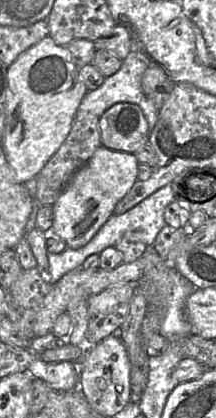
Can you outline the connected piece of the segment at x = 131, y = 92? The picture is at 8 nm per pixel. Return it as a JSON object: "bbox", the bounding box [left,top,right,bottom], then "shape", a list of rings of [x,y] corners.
{"bbox":[76,50,160,132],"shape":[[[131,50],[126,58],[122,60],[122,65],[116,73],[106,77],[97,89],[88,91],[85,94],[76,112],[89,112],[100,117],[109,107],[116,103],[134,103],[142,109],[148,122],[149,132],[151,132],[158,120],[160,109],[145,96],[141,86],[143,73],[150,64],[149,58],[144,54]]]}

